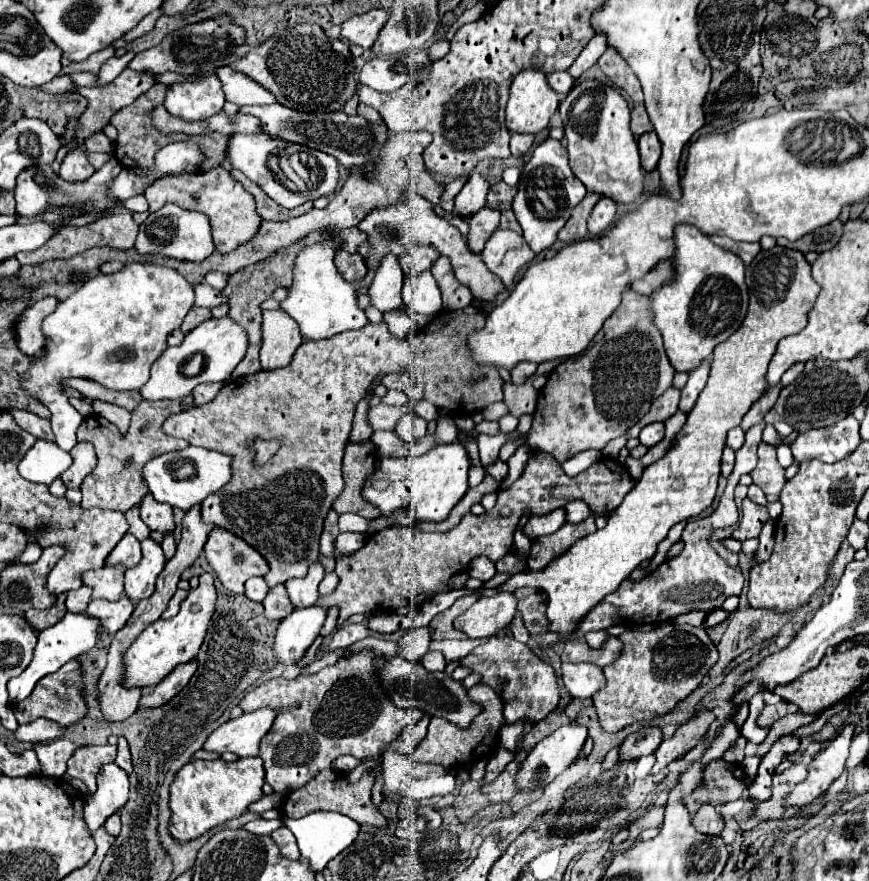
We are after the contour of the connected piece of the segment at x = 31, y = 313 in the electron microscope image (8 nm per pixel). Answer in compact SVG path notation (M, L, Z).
M45 297L41 301L37 301L35 305L27 307L15 321L15 337L17 337L17 347L25 353L25 355L33 355L33 353L41 353L47 339L43 335L41 323L47 315L51 315L57 307L59 299L57 297Z

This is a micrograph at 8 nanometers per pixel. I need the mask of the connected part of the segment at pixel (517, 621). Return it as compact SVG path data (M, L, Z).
M515 617L515 619L511 621L511 633L513 633L513 637L515 637L517 641L525 641L525 643L527 643L527 639L529 639L529 631L525 629L521 617Z

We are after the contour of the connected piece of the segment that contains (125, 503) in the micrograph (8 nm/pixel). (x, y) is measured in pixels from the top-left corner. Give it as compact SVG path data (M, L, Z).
M171 399L153 401L153 403L141 401L139 407L131 413L131 427L125 435L119 433L119 429L113 423L109 423L105 417L89 415L77 429L77 437L83 437L83 441L89 441L95 445L99 463L83 481L81 507L83 509L99 507L99 509L111 509L111 511L123 513L129 507L137 505L147 493L147 485L143 481L143 465L151 461L153 457L187 447L185 441L169 437L161 431L163 421L169 415L179 413L179 411L181 411L181 401L171 401Z

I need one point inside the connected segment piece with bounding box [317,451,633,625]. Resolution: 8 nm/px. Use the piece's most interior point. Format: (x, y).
(398, 566)

